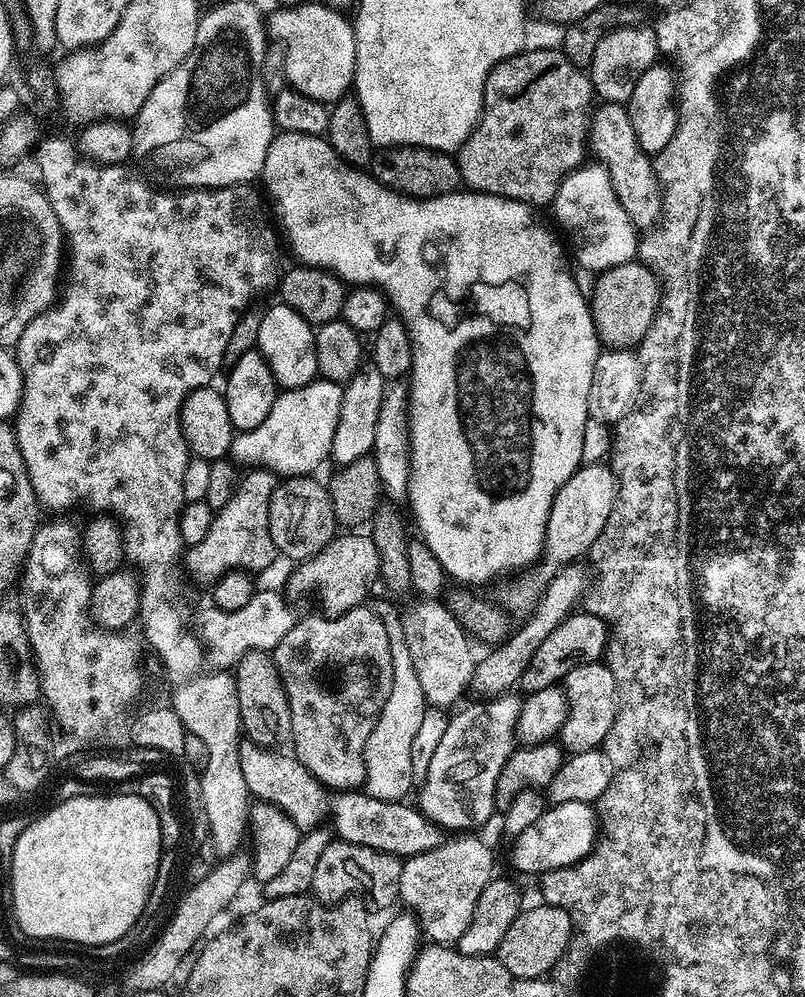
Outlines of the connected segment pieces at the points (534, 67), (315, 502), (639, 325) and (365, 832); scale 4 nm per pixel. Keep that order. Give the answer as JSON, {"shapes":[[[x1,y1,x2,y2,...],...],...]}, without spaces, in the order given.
{"shapes":[[[544,48,538,49,537,52,528,51,521,51,519,54,510,56,507,60,498,62,492,67,484,82,484,108,480,111,480,119,476,121,476,127,464,139,463,144,455,153,454,161,457,171,460,172,461,181,473,192,485,192,491,196,501,196,507,200,517,200,529,206,537,206,536,204,551,205,555,201,565,177,581,167,583,160,580,159,586,156,586,132,582,110,587,111,589,109,590,103,588,104,588,102,591,99,593,101,594,93,589,73,581,70,577,65,571,64,561,51,547,52]],[[290,476,279,481,272,491,270,508,268,510,268,525,270,526,270,538,274,542,277,553,292,558,294,562,306,560,331,541,336,534,336,523,333,518,333,510,328,498,328,489,314,480,312,476]],[[636,262,619,264,599,273,595,277,596,285,590,292,592,321,596,327,596,336,601,345,608,350,632,350,640,339,650,330,652,319,660,306,658,284,647,268]],[[340,790,328,802,328,817,332,822,333,833,342,840,356,845,368,845,380,852,407,858,416,856,440,842,439,831,415,807,406,806,401,801,374,799,363,791]]]}

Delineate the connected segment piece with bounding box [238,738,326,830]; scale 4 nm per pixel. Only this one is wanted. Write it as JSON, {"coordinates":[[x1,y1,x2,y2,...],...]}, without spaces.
{"coordinates":[[247,738,238,742,239,761,242,765,242,776,246,781,249,793,259,801,277,805,295,821,302,830,317,827,320,814,325,813,326,802,322,800,322,785,312,772,306,770,295,755,278,754,275,749,258,745]]}

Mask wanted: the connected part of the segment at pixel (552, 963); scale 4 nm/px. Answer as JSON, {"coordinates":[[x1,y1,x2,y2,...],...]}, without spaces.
{"coordinates":[[537,902,533,908,525,907,518,914,518,918,510,922,510,930,502,934,502,942,496,947,494,955,502,962,502,966,506,966,508,973,516,979,539,980,547,977,555,969,556,963,567,950,571,937,570,914,566,914,566,910,553,904]]}

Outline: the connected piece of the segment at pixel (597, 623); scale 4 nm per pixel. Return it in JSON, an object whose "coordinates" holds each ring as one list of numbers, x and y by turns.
{"coordinates":[[583,610,567,616,561,624,554,626,554,630,550,630,550,634,546,634,546,638,542,638,538,650,534,650,534,658,530,658,520,679,519,691,527,694,557,687,564,681,566,674,574,670,574,666,597,663,604,653,605,643,606,625,598,617,591,616]]}

